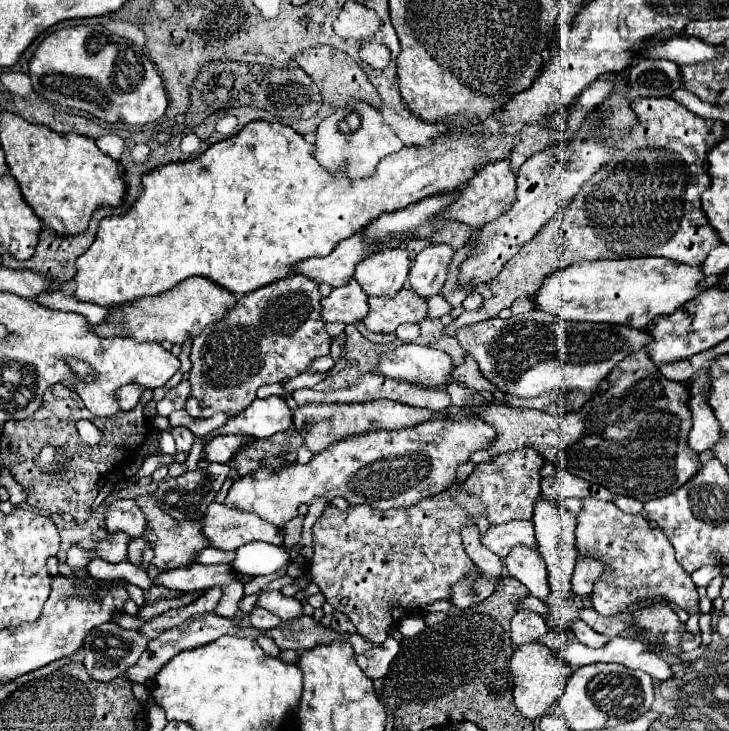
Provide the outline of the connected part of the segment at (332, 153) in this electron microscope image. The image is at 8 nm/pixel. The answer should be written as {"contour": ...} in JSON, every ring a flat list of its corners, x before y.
{"contour":[[350,101,352,105,338,109,336,113,332,113,330,117,326,117,316,131,316,159,320,165,324,165,328,171,336,171,338,167,346,167,350,179,362,179,362,177,370,177,374,175,374,169,378,165,378,161,388,155,388,153,396,153,404,147,404,143,396,137,394,129,384,121,382,113,376,107,370,107,368,103,362,101]]}

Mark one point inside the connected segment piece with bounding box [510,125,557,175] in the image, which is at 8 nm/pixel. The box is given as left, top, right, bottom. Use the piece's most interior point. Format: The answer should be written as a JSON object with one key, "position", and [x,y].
{"position":[532,139]}

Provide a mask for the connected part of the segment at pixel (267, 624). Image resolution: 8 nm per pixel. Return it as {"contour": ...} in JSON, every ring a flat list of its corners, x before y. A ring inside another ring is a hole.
{"contour":[[256,607,250,613,250,623,252,623,252,627,258,627,258,629,272,629,272,627,276,627,280,623,280,619,274,613,268,613,266,609]]}

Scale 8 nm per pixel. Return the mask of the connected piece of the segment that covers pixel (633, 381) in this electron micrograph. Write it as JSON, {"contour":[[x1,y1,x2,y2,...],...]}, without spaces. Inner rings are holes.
{"contour":[[644,349,622,359,608,381,608,391,576,413,550,415,506,405,484,407,482,419,496,427,496,441,488,451,498,455,534,447,554,467,562,465,572,475,606,487,612,495,628,495,644,503,684,485,700,467,698,453,694,455,686,445,692,429,686,387,660,375]]}

